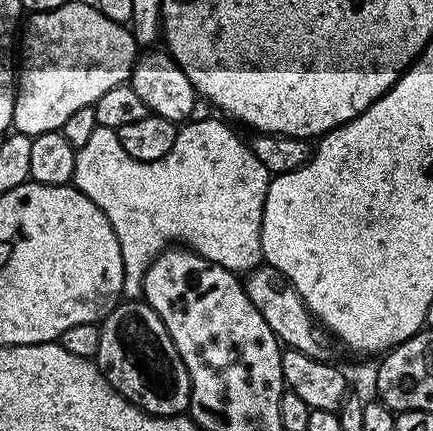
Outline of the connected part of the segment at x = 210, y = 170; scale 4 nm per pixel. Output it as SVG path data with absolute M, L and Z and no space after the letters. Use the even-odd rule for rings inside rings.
M204 116L198 124L187 122L180 125L177 129L177 140L173 140L173 148L169 148L169 152L165 152L165 156L161 156L161 160L153 160L152 162L133 160L133 156L129 156L129 152L125 152L125 148L121 148L121 140L117 140L116 131L113 128L101 128L100 126L93 128L89 141L86 144L81 144L81 148L75 151L75 177L73 185L75 189L82 192L85 196L89 196L89 200L93 200L93 204L97 204L97 208L101 208L101 212L105 212L105 216L117 236L117 244L121 248L121 264L123 265L122 297L124 299L135 300L142 295L145 272L150 268L156 256L162 250L168 249L169 244L182 244L189 250L196 250L202 258L207 258L213 264L236 272L250 272L264 261L263 245L261 244L261 224L263 223L265 196L273 176L267 171L265 164L261 164L261 160L257 160L257 156L253 156L250 145L246 141L242 142L226 126L228 123L222 117L219 118Z

